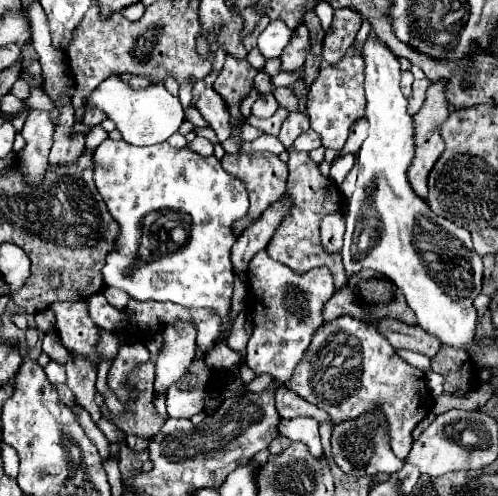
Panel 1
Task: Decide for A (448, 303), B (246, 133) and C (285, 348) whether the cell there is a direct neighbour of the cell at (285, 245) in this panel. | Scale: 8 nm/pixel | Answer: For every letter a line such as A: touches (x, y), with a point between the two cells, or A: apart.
A: touches (343, 265)
B: apart
C: touches (302, 270)

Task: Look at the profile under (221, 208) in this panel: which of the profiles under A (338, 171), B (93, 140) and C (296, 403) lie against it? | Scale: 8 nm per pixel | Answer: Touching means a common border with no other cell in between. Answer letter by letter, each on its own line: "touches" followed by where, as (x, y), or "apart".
A: apart
B: touches (100, 143)
C: apart

